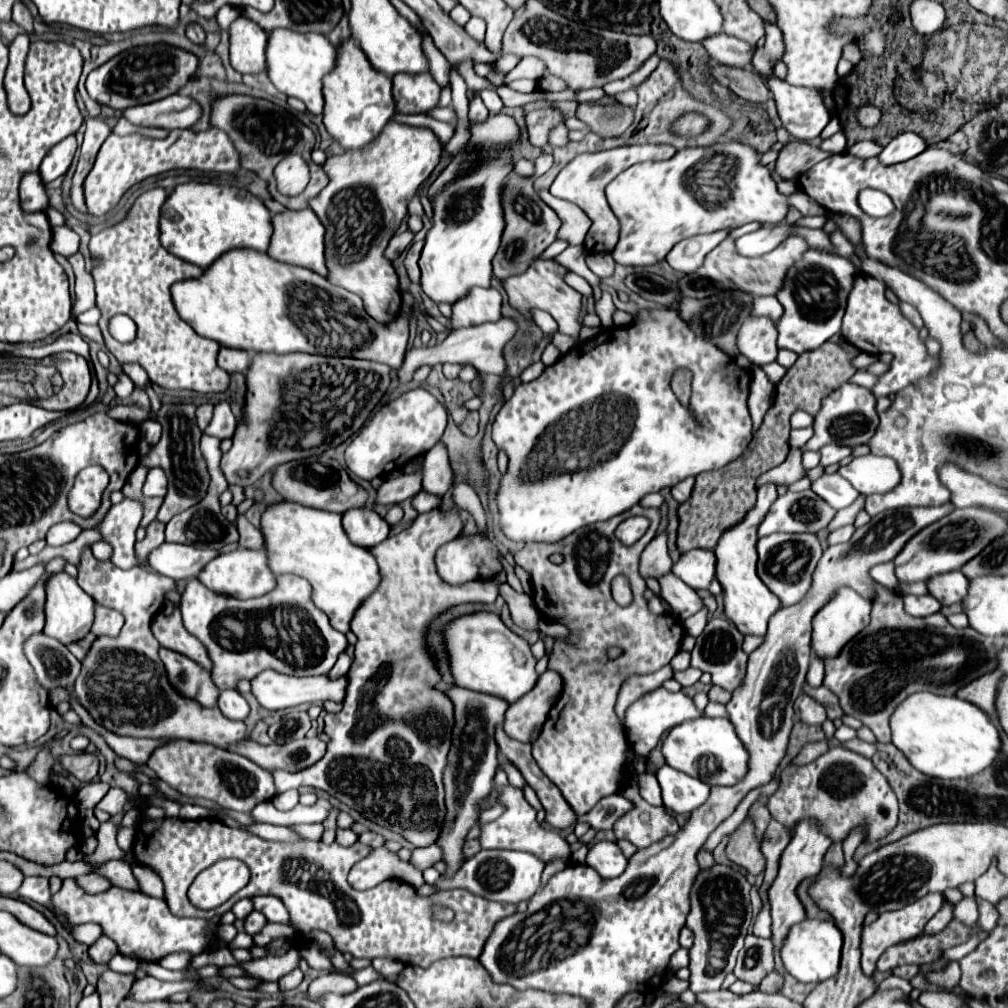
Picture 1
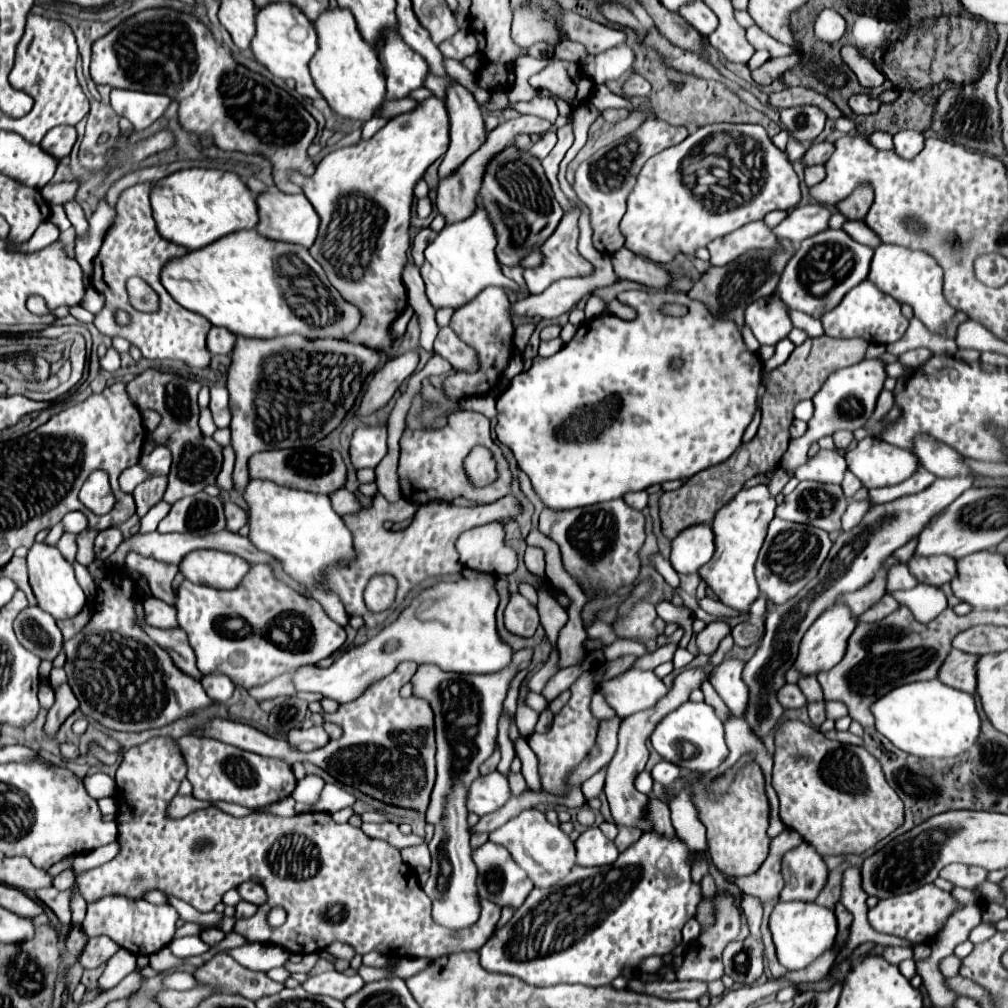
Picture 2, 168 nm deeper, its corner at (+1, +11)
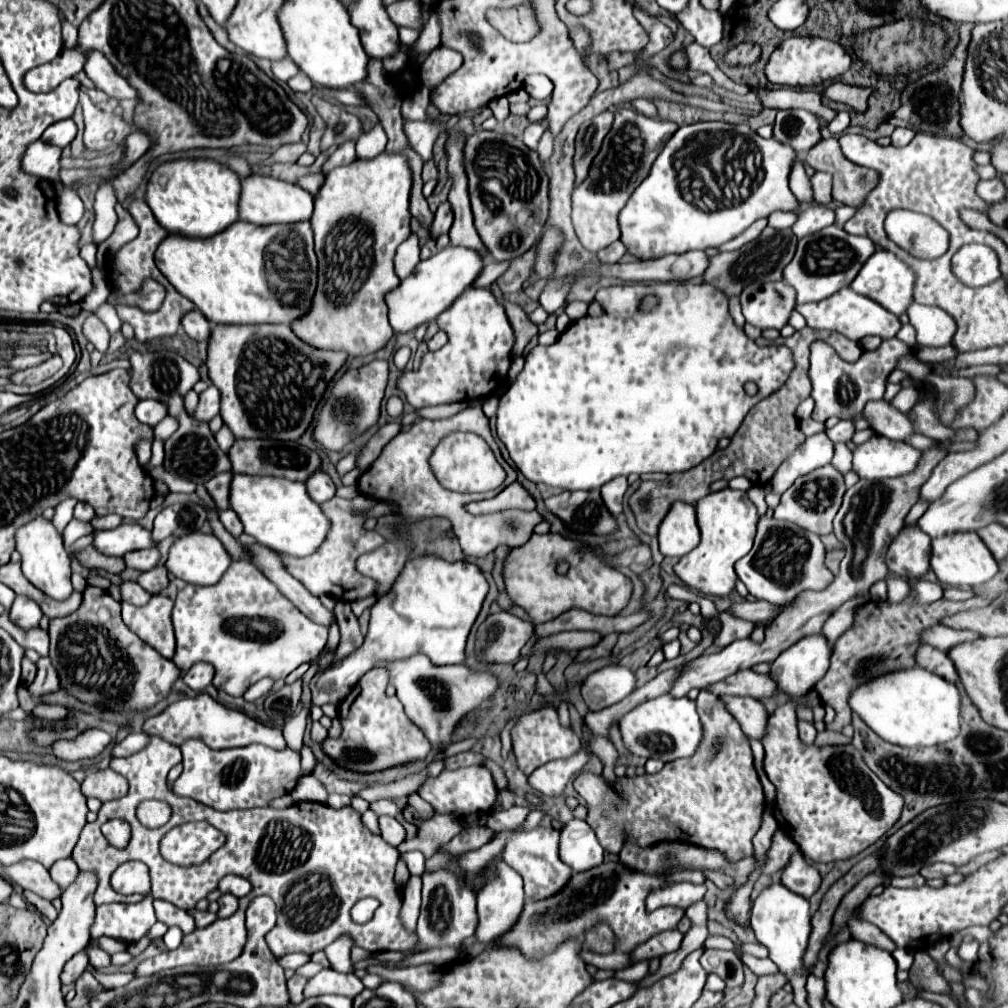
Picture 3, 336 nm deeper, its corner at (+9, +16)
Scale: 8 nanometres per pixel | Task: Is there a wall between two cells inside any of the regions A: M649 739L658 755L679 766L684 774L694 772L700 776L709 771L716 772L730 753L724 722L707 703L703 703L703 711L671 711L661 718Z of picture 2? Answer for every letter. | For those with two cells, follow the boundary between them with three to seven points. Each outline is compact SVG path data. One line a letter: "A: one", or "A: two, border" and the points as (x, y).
A: one

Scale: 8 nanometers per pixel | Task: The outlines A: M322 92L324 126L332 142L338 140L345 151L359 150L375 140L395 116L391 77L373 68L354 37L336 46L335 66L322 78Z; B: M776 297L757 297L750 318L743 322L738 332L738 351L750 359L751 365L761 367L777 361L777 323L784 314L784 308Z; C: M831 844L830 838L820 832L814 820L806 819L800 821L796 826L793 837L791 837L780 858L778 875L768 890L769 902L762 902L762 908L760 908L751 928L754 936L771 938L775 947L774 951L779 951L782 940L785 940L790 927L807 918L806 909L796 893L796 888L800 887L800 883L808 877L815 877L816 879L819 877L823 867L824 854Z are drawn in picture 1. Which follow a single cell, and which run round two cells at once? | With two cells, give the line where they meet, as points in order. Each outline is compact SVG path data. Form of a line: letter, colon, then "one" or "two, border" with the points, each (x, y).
A: one
B: two, border (751, 316), (765, 315), (776, 323)
C: two, border (769, 902), (770, 920), (771, 937)

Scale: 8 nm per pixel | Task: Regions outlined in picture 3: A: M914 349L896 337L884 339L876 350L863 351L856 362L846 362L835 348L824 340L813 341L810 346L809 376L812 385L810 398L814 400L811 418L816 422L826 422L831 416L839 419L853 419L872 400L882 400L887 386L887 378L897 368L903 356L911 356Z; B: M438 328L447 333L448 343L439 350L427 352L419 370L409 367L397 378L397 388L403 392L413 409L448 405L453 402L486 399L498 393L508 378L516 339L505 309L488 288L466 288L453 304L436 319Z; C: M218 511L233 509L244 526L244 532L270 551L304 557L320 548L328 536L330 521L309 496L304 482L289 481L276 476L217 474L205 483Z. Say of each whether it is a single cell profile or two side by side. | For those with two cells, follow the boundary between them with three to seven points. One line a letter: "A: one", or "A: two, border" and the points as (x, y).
A: one
B: one
C: two, border (232, 473), (228, 483), (230, 508)

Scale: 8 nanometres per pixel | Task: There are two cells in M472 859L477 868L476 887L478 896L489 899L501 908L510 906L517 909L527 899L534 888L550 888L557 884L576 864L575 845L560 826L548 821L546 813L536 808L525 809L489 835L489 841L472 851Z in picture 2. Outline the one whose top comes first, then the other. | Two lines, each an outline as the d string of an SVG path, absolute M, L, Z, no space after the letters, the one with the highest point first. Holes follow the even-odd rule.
M536 808L525 809L489 835L489 841L509 850L514 861L526 871L534 888L557 884L576 864L575 845L560 826L548 821L546 813Z
M487 841L472 851L472 859L478 872L476 880L478 896L497 903L501 908L510 906L517 909L534 889L534 883L529 880L526 871L514 861L509 850L501 845Z

